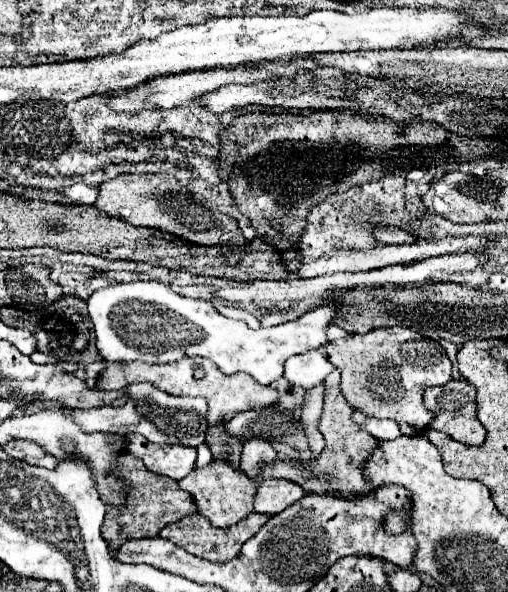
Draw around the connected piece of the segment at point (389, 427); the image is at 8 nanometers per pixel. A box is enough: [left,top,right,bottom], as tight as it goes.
[361,416,401,442]

